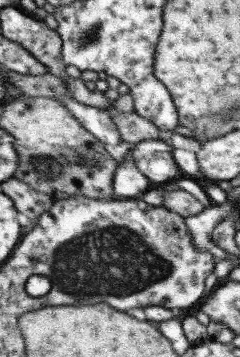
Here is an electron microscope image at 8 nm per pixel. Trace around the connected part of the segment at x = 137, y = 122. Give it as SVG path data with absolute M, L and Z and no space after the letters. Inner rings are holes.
M114 108L106 110L106 112L116 125L119 137L123 141L133 145L144 139L160 139L168 142L168 132L156 128L151 122L140 118L135 113L121 114L117 113Z

